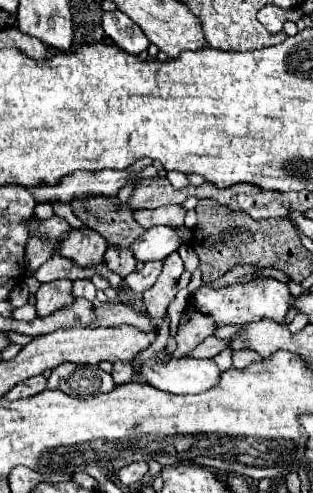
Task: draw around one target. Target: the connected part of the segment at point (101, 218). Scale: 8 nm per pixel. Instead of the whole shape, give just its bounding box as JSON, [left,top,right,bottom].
[74,196,144,248]

